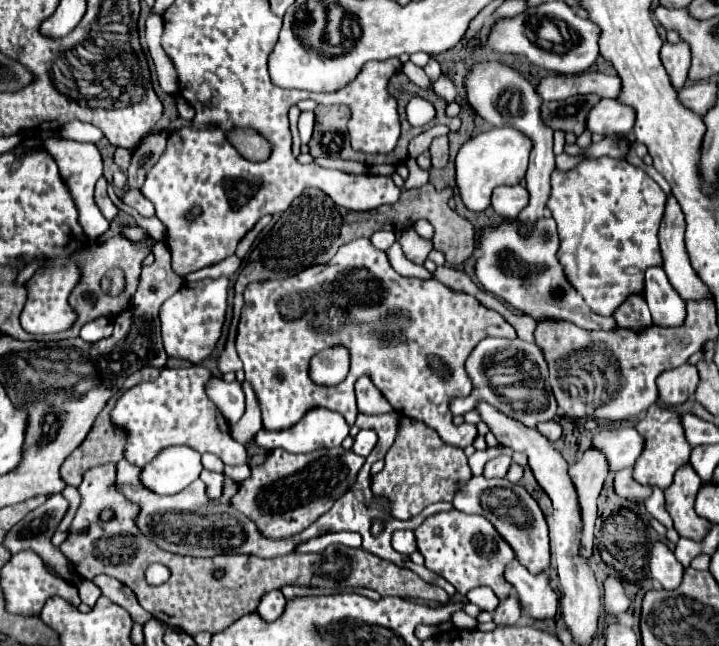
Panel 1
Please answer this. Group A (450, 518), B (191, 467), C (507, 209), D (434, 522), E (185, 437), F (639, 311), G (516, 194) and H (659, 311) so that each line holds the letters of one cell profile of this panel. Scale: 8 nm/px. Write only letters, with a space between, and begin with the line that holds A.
A D
B
C G
E
F
H

